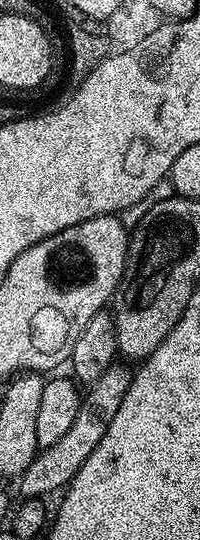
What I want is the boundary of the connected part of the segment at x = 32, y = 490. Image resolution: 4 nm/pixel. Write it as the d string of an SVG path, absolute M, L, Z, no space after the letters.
M115 363L108 367L108 371L104 371L104 375L100 375L100 379L96 379L94 385L82 393L80 411L76 411L76 423L72 423L72 427L68 427L68 432L56 443L52 443L52 447L38 452L32 463L28 463L21 477L17 478L16 485L23 493L23 498L46 499L49 493L57 494L65 490L76 475L76 471L84 467L84 459L88 459L88 455L96 451L96 443L104 439L104 431L108 431L112 419L116 419L116 411L120 411L120 403L124 403L124 395L133 378L131 366Z

